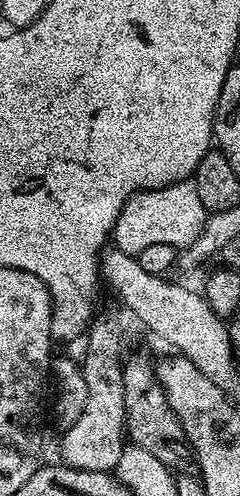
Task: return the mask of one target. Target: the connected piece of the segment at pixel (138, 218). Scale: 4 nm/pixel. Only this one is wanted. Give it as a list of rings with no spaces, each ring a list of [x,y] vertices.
[[[191,178],[179,180],[176,184],[164,188],[135,192],[127,199],[117,218],[113,244],[125,254],[136,258],[141,254],[141,250],[146,250],[148,246],[173,246],[182,250],[196,241],[208,215],[209,210],[197,195],[197,186]]]

